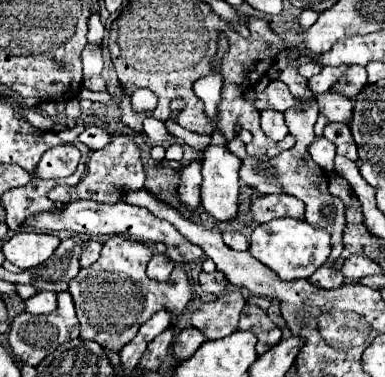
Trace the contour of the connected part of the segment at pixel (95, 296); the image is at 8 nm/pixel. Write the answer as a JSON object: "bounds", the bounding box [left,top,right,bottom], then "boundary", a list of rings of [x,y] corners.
{"bounds":[69,235,191,353],"boundary":[[[115,235],[103,243],[101,257],[91,267],[79,271],[77,279],[69,285],[69,293],[75,301],[81,339],[97,341],[103,349],[119,353],[137,335],[139,327],[161,309],[171,313],[170,326],[175,326],[173,318],[185,311],[191,299],[189,277],[185,275],[183,267],[175,267],[169,281],[149,279],[145,269],[151,255],[153,249],[149,245]]]}

